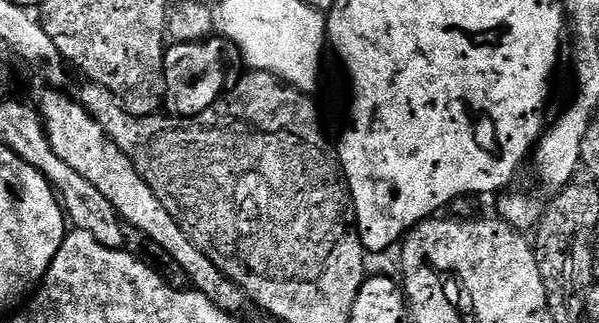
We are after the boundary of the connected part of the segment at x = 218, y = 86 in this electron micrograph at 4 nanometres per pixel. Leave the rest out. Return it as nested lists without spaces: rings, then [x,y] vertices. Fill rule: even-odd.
[[[211,36],[202,42],[172,43],[164,56],[166,111],[182,118],[200,116],[224,95],[227,85],[238,81],[241,61],[241,51],[223,36]]]

